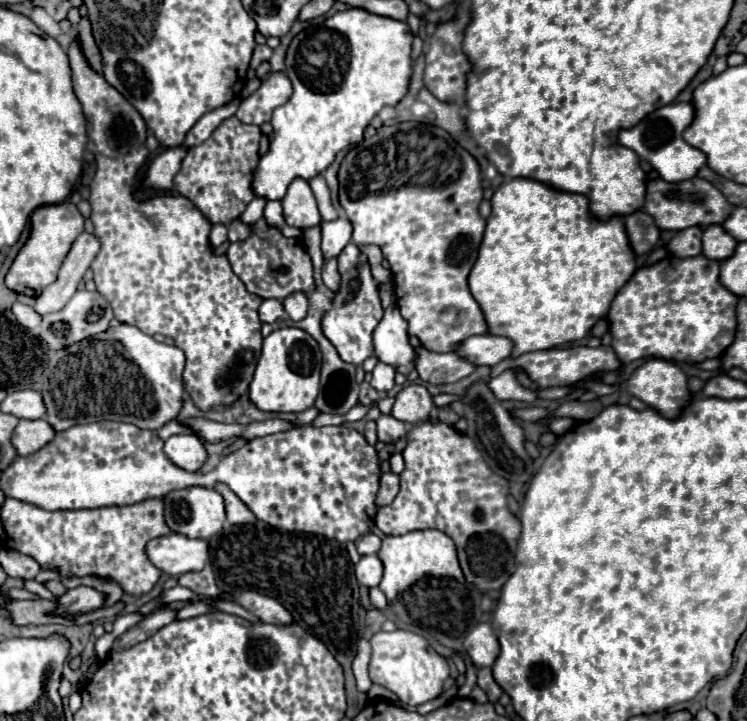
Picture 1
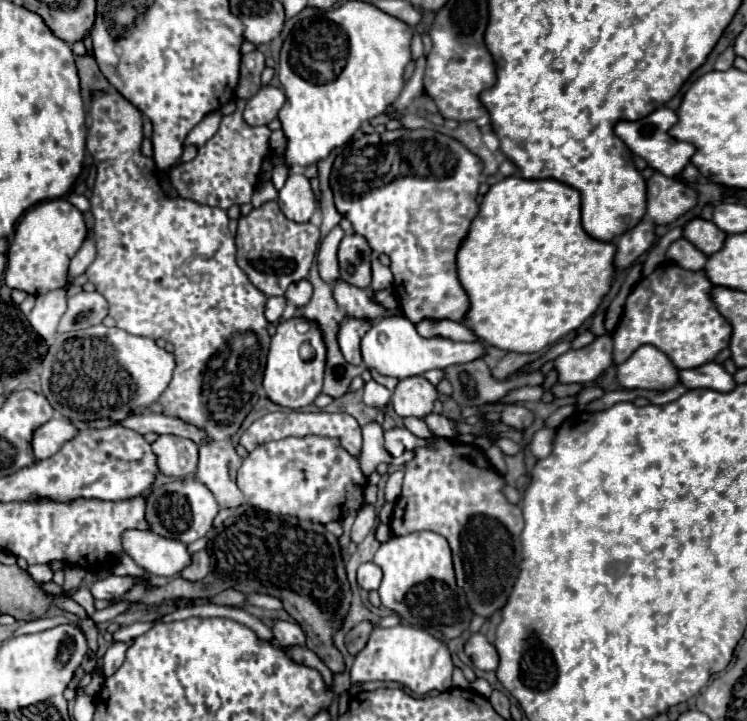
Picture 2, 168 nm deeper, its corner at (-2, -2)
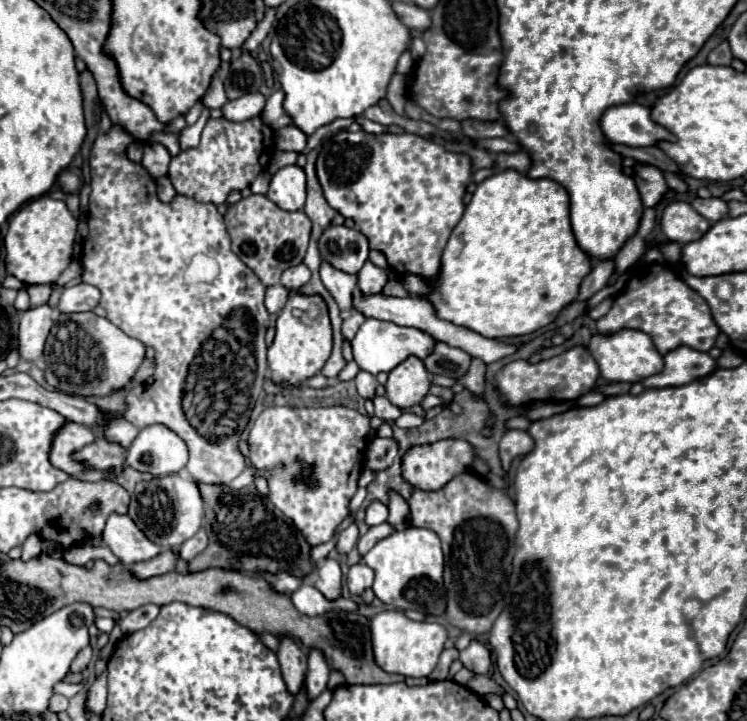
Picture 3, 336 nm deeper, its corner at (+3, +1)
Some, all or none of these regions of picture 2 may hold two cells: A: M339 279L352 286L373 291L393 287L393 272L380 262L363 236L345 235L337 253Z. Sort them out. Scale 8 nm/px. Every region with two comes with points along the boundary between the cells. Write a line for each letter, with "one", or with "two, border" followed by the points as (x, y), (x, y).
A: two, border (374, 254), (370, 258), (371, 287)

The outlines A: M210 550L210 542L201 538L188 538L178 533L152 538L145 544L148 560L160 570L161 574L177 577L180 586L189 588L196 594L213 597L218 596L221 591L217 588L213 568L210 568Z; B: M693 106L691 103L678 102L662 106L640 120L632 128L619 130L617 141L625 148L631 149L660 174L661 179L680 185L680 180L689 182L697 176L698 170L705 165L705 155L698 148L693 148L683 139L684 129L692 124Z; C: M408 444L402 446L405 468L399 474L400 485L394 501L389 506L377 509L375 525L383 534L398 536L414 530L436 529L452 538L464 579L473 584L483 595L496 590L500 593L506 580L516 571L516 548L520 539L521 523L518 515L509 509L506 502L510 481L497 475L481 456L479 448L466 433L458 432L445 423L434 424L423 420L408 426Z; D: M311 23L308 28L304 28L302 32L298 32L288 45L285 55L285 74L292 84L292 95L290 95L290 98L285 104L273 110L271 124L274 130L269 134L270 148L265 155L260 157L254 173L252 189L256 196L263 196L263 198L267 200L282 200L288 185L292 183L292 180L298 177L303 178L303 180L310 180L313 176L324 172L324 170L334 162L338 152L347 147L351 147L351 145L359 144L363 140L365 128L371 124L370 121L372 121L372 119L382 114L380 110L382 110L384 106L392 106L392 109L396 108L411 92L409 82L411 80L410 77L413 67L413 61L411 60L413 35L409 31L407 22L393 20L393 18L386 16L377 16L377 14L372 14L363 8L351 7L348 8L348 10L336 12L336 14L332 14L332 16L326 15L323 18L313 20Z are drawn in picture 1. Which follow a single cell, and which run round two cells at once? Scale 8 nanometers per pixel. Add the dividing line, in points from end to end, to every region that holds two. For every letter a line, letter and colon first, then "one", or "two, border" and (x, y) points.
A: two, border (209, 562), (198, 570), (185, 571), (176, 576)
B: one
C: one
D: one

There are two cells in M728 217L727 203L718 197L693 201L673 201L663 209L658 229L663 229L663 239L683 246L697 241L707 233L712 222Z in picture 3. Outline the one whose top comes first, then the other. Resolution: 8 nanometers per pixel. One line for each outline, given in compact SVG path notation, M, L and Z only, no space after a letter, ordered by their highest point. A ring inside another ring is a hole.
M711 196L708 199L702 199L701 197L695 197L690 205L693 206L694 211L703 215L710 223L728 217L727 203L722 198Z
M673 201L663 209L658 229L663 229L663 239L683 246L697 241L711 227L708 219L693 210L687 201Z

